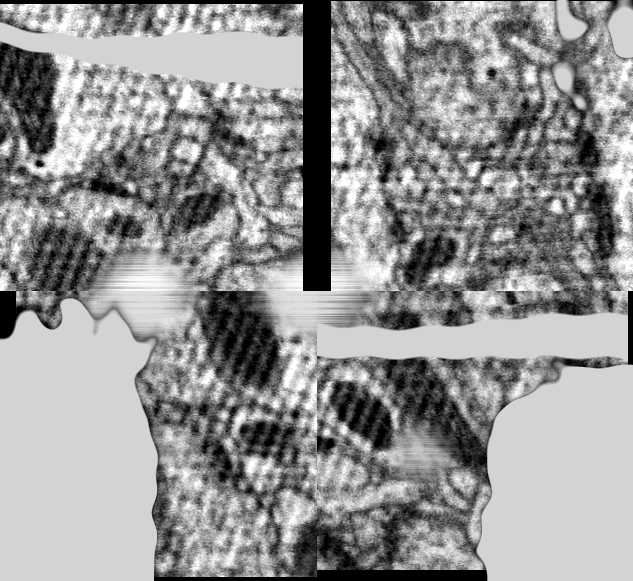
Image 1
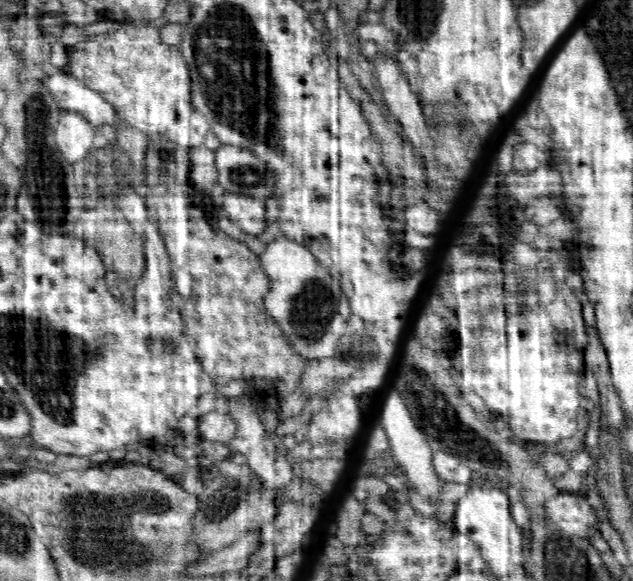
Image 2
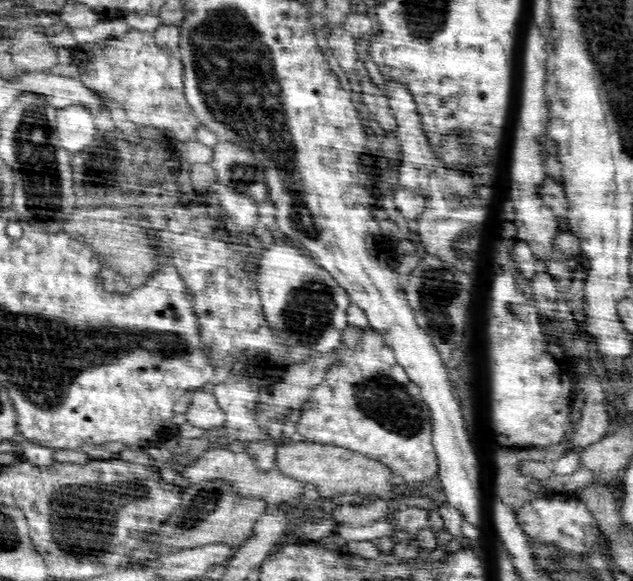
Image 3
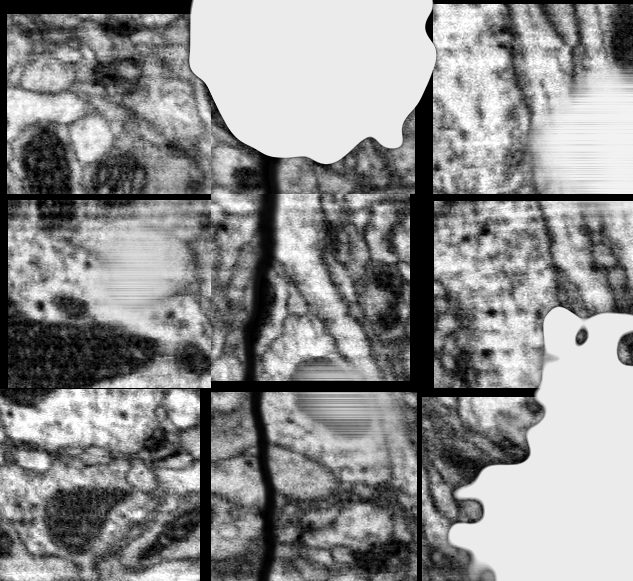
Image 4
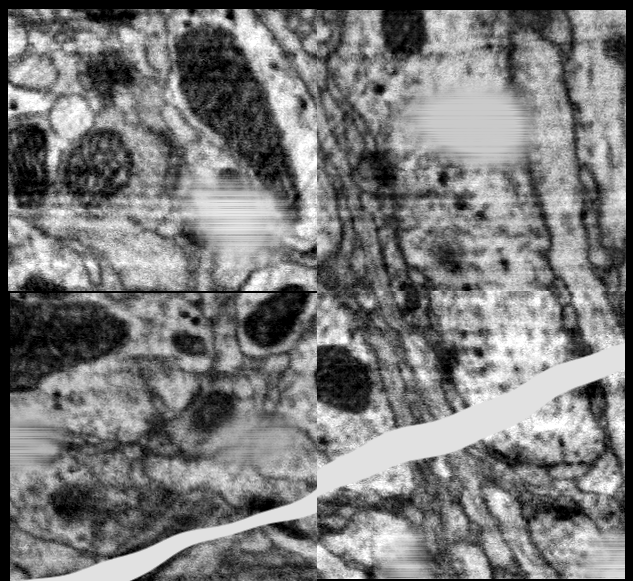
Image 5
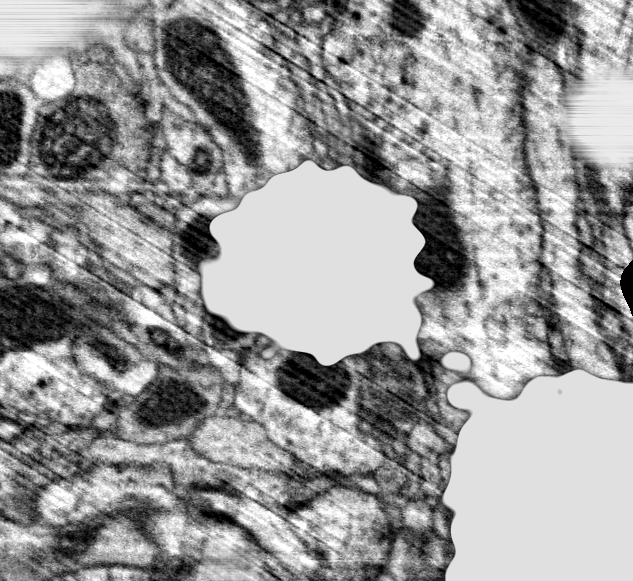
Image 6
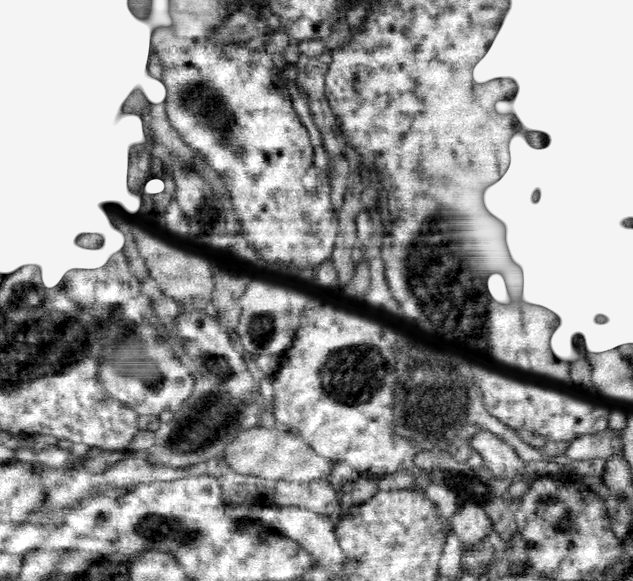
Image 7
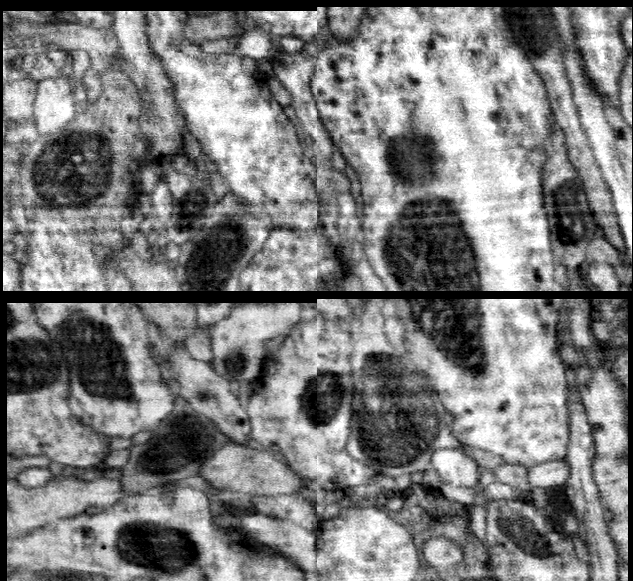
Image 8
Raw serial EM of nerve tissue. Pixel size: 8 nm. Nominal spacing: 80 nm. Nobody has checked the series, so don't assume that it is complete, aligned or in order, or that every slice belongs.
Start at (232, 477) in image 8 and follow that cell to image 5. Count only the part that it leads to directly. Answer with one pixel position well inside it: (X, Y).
(277, 452)

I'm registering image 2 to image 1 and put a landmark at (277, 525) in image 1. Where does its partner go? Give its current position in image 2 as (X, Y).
(274, 271)

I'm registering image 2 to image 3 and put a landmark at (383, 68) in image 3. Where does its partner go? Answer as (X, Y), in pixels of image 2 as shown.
(384, 77)

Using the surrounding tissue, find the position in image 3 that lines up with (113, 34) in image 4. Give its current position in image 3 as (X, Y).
(100, 19)

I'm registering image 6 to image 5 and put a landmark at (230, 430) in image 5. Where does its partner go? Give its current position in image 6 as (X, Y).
(189, 416)

